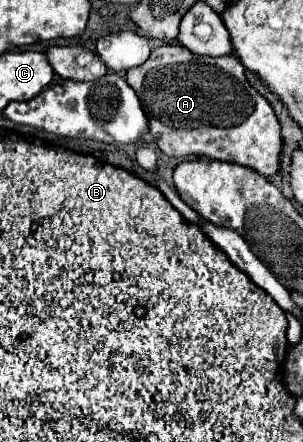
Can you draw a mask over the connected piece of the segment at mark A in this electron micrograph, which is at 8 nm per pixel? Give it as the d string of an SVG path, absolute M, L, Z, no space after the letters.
M162 44L152 50L150 58L140 68L130 68L126 72L126 82L136 90L148 118L148 132L156 138L158 148L166 156L196 156L238 162L252 166L262 176L274 176L280 170L280 124L268 100L258 94L246 80L244 66L236 56L196 56L178 44Z

